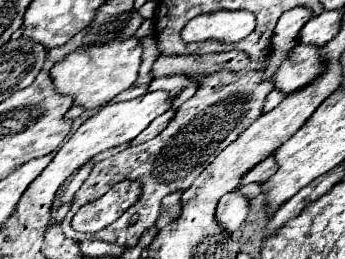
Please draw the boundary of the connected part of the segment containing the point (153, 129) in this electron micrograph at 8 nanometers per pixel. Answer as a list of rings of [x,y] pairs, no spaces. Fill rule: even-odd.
[[[169,109],[163,115],[157,117],[157,119],[153,119],[151,121],[151,125],[143,131],[143,133],[139,133],[133,141],[131,141],[131,145],[139,145],[139,143],[145,143],[145,141],[149,141],[149,139],[153,139],[157,133],[161,133],[163,131],[163,127],[171,121],[174,117],[176,109]]]

